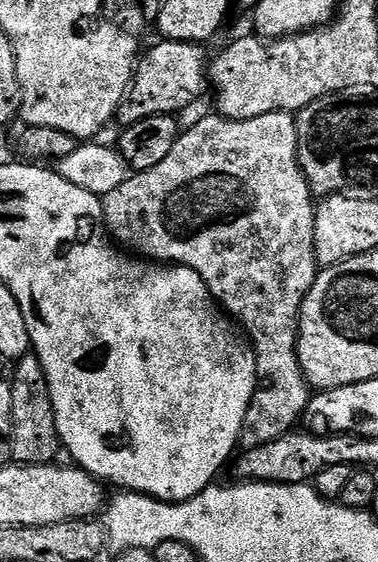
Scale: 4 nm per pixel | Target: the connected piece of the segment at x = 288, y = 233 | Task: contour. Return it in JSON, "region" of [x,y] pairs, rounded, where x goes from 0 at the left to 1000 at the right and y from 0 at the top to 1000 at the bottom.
{"region":[[[733,198],[730,201],[698,201],[698,208],[667,208],[656,215],[614,215],[611,212],[587,210],[574,201],[558,201],[548,212],[508,221],[495,233],[489,228],[474,238],[466,258],[455,258],[444,279],[434,279],[434,286],[423,286],[423,294],[413,294],[413,301],[352,306],[333,317],[328,329],[296,336],[296,343],[267,349],[267,356],[270,384],[280,388],[283,413],[325,441],[347,440],[347,443],[333,443],[397,464],[415,464],[431,472],[495,475],[519,486],[529,486],[529,493],[540,500],[540,507],[550,507],[556,527],[563,528],[569,539],[587,548],[611,569],[624,571],[638,587],[643,582],[653,589],[648,594],[669,616],[672,633],[677,635],[683,690],[672,696],[667,714],[656,721],[656,735],[646,742],[646,756],[635,776],[638,794],[651,799],[698,794],[709,786],[725,786],[735,779],[775,769],[799,753],[799,737],[810,733],[810,722],[820,717],[825,701],[825,690],[810,680],[804,664],[788,649],[788,573],[794,571],[794,557],[810,525],[825,514],[847,480],[836,443],[831,441],[836,351],[820,340],[815,322],[788,292],[788,222],[780,206],[762,198]]]}

